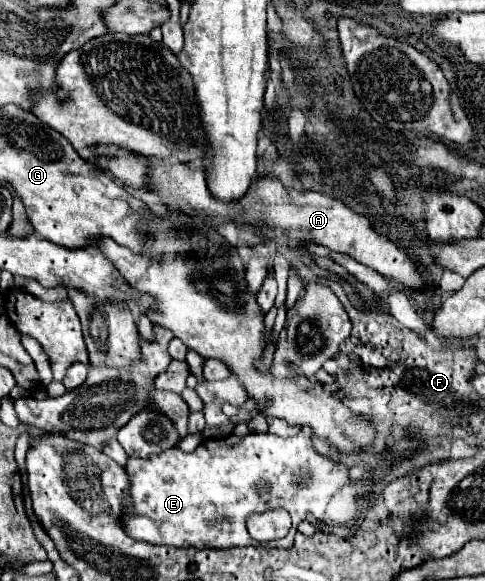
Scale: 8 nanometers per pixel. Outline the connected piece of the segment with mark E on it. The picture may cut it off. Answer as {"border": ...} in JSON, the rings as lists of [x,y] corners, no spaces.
{"border":[[[248,433],[246,437],[216,437],[202,441],[194,453],[184,453],[176,447],[150,457],[150,459],[130,459],[126,467],[130,475],[130,497],[132,507],[124,509],[124,529],[130,537],[138,541],[148,541],[154,545],[174,545],[174,547],[212,547],[212,549],[228,549],[228,547],[244,547],[244,545],[262,545],[252,539],[246,529],[246,519],[250,513],[262,513],[268,509],[282,507],[292,515],[292,529],[286,537],[278,541],[270,541],[270,547],[292,547],[296,527],[300,521],[308,521],[312,525],[346,525],[354,527],[358,517],[366,511],[366,495],[372,493],[372,487],[364,487],[372,479],[370,473],[364,473],[362,481],[352,479],[348,467],[340,461],[322,457],[314,447],[312,439],[304,433],[296,437],[278,437],[272,433]]]}

